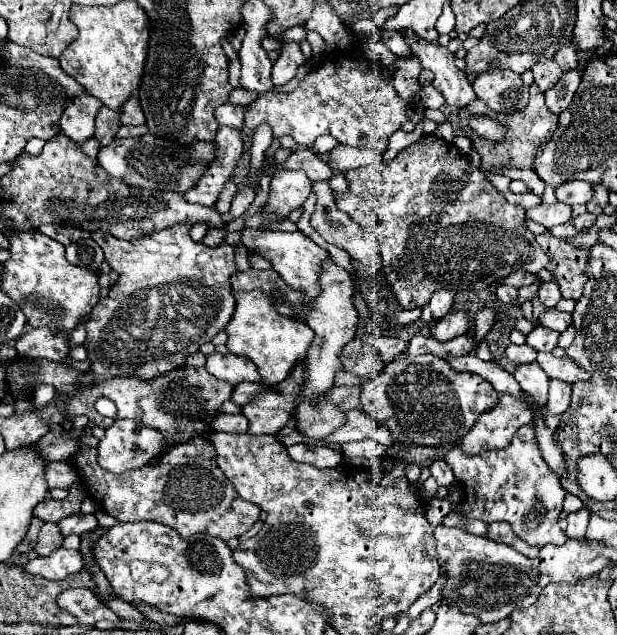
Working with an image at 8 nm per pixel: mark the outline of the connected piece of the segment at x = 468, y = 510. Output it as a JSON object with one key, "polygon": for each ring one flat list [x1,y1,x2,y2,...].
{"polygon":[[532,425,520,427,510,445,496,451,484,451,468,457,454,445,444,461,454,471,454,477,462,481,464,487,464,513,472,519,502,519,512,525,518,537,522,537,528,545,542,548,549,543,563,545,567,541,565,532,556,525,558,515,562,511,562,499,566,491,560,485,560,479,544,465,544,457,540,457,540,449,536,449,536,435,532,433]]}

